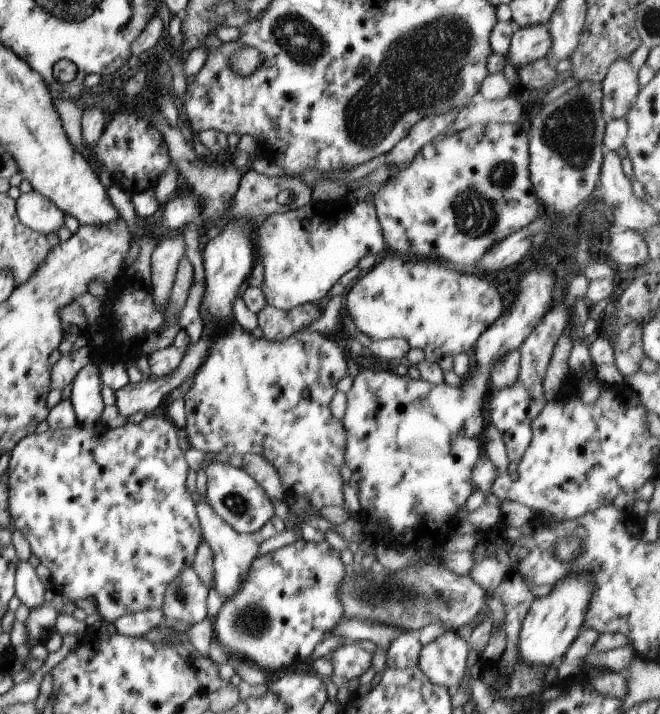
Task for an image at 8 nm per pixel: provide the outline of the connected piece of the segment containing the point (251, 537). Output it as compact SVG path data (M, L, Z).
M193 492L192 500L196 503L197 515L199 518L201 530L204 540L208 542L210 550L213 552L214 562L214 587L216 592L222 600L230 600L240 584L248 578L248 570L250 570L250 564L258 554L260 547L260 540L256 540L254 533L240 533L236 532L232 526L227 522L224 522L214 510L212 510L212 504L210 500L204 496L200 496L197 492Z

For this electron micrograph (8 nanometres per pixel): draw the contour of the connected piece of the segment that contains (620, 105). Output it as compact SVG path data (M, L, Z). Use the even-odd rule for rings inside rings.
M618 58L610 64L601 84L603 113L613 119L624 119L639 93L638 72L629 60Z

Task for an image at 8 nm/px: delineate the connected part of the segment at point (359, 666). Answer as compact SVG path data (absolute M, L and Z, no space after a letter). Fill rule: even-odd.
M355 641L344 642L326 657L334 668L333 674L346 678L348 681L352 678L360 678L372 664L370 652L360 648Z

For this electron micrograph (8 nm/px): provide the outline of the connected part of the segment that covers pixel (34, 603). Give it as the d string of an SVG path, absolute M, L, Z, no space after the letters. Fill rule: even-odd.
M19 562L16 568L15 595L22 604L32 610L38 606L44 606L46 584L42 583L34 566L29 562Z

